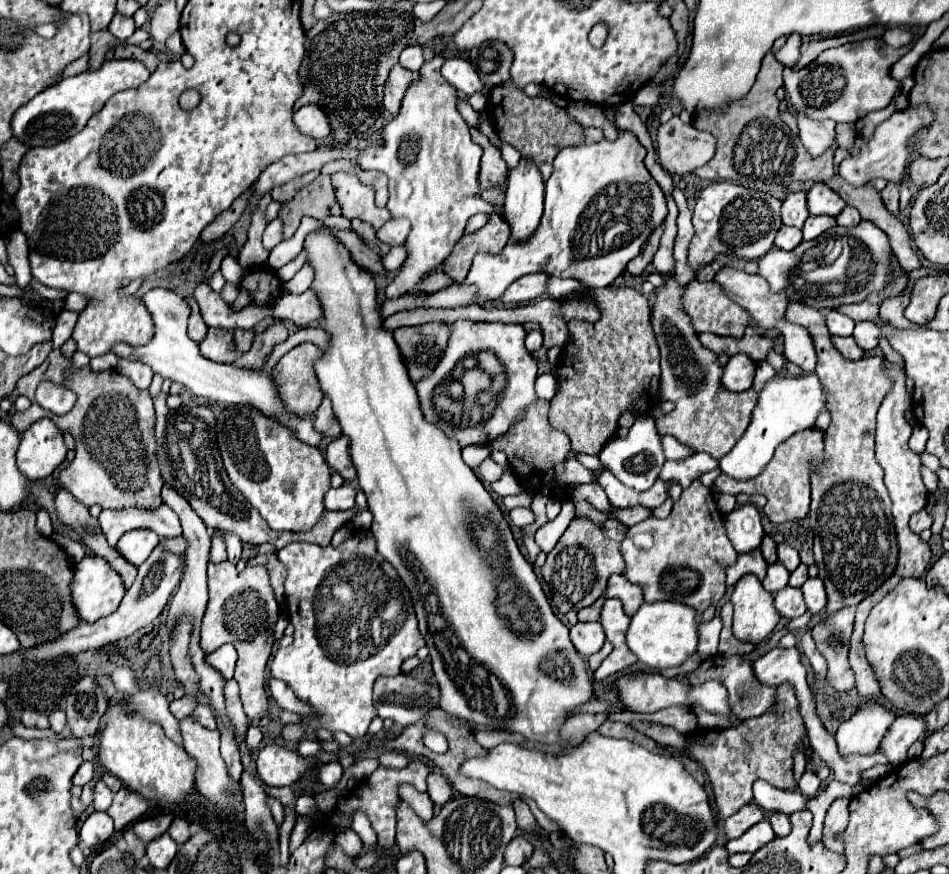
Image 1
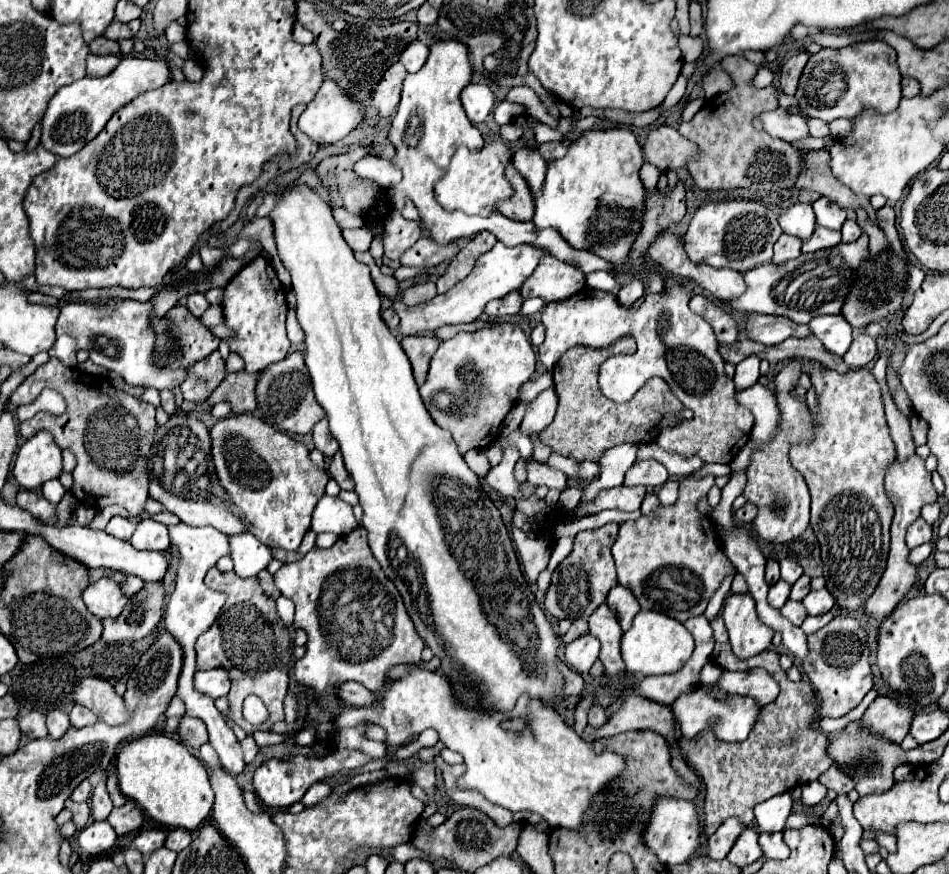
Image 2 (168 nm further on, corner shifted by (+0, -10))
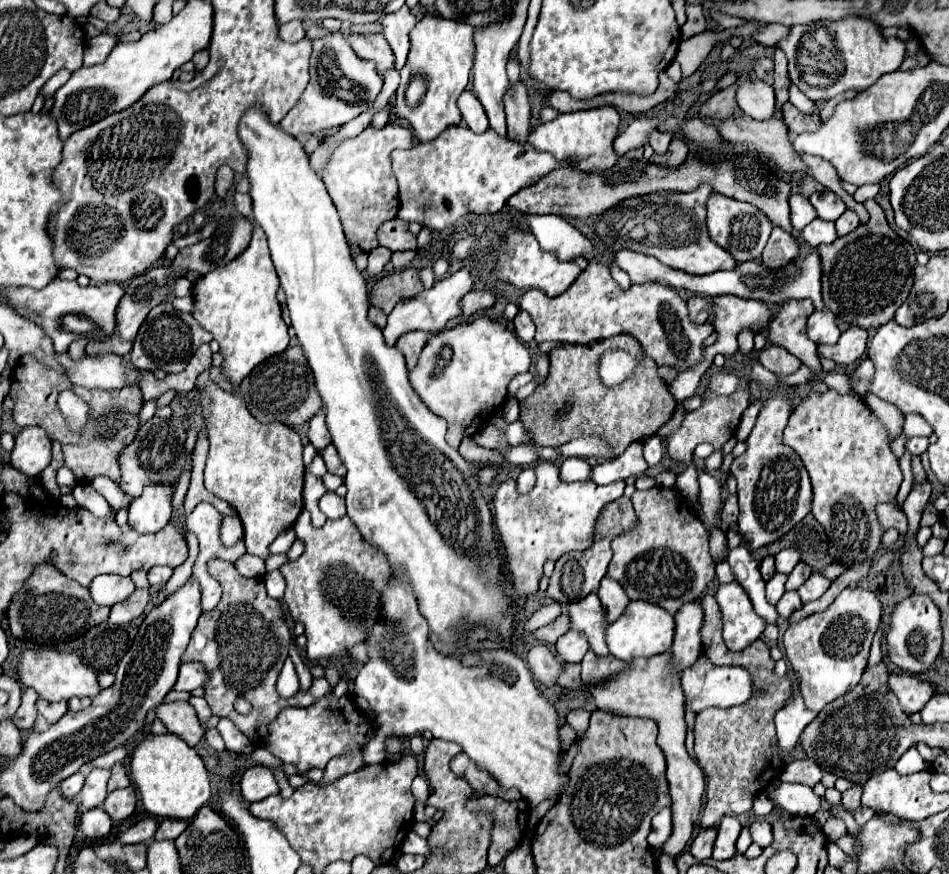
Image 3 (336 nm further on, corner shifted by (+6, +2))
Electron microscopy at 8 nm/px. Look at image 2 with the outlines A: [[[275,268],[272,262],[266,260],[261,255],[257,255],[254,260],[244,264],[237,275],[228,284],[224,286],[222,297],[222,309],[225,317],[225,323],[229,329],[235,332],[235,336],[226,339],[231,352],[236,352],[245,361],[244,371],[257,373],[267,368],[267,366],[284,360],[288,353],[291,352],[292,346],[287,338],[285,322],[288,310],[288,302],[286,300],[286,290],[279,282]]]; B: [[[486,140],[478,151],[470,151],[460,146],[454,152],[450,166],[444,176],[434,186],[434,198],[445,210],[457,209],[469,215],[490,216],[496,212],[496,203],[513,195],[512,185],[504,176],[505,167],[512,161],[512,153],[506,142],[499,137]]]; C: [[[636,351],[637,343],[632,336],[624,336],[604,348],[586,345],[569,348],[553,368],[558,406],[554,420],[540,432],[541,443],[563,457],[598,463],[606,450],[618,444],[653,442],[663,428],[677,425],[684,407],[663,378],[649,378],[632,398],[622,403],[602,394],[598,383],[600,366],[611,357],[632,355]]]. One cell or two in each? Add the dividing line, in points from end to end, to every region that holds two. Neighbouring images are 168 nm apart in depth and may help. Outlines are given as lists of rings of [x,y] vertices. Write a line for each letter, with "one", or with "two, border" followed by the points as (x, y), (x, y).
A: one
B: one
C: one

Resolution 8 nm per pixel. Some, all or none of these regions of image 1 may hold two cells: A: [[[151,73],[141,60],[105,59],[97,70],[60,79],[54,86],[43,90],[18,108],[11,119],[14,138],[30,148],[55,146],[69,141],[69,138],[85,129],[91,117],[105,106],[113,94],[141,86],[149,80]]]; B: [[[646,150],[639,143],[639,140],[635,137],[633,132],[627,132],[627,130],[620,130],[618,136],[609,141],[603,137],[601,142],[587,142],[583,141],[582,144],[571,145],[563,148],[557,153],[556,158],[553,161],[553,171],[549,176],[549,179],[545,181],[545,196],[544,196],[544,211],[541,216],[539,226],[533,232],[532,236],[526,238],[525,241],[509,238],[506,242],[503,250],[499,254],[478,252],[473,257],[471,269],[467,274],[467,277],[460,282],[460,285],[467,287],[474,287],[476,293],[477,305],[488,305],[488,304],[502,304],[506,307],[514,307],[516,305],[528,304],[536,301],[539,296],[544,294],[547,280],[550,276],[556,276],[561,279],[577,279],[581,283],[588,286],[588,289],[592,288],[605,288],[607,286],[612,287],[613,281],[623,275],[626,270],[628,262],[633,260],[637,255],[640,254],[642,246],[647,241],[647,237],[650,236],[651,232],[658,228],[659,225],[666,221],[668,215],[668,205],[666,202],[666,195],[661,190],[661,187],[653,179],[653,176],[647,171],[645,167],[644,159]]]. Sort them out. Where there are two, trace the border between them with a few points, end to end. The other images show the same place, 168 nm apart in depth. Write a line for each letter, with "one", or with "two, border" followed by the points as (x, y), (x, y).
A: one
B: two, border (550, 275), (544, 270), (539, 270), (518, 277), (501, 294), (499, 302)

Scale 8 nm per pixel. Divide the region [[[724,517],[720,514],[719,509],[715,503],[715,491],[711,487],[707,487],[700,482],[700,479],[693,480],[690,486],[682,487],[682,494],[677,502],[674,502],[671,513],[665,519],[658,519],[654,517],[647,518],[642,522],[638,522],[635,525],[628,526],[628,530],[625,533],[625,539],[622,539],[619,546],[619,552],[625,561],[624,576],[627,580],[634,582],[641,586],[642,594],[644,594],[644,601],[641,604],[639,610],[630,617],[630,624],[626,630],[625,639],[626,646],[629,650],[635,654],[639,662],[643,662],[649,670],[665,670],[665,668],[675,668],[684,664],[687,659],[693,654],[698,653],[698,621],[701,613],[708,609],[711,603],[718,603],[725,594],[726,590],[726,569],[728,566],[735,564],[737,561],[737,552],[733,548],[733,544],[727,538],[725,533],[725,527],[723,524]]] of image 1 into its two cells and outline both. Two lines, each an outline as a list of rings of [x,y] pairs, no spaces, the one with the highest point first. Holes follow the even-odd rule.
[[[693,480],[690,486],[682,487],[682,494],[674,502],[671,513],[665,519],[647,518],[635,525],[628,526],[625,539],[622,539],[619,552],[625,561],[624,576],[627,580],[641,586],[644,601],[681,602],[700,616],[711,603],[718,603],[726,590],[726,569],[737,561],[737,552],[727,538],[723,524],[724,517],[715,503],[715,491]]]
[[[643,601],[639,610],[630,617],[625,634],[626,646],[649,670],[665,670],[681,666],[690,656],[698,653],[698,621],[699,615],[695,610],[681,602]]]

